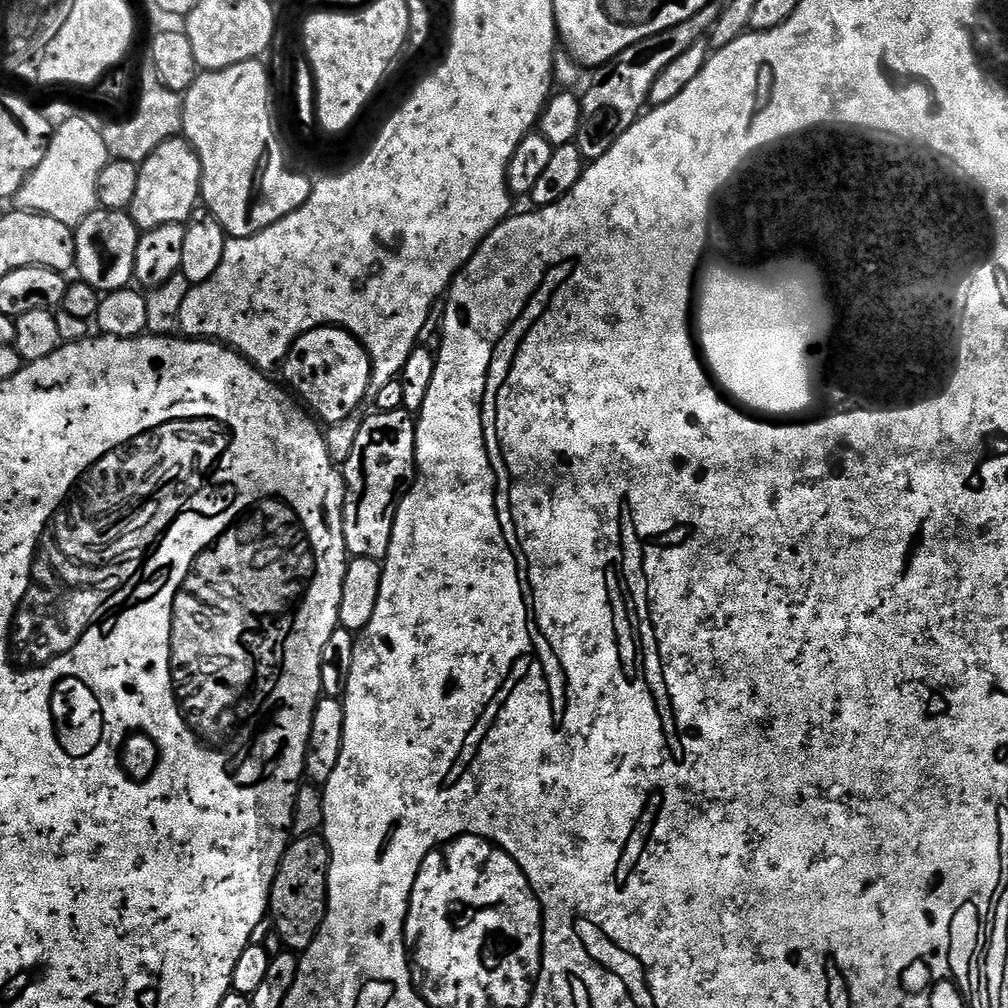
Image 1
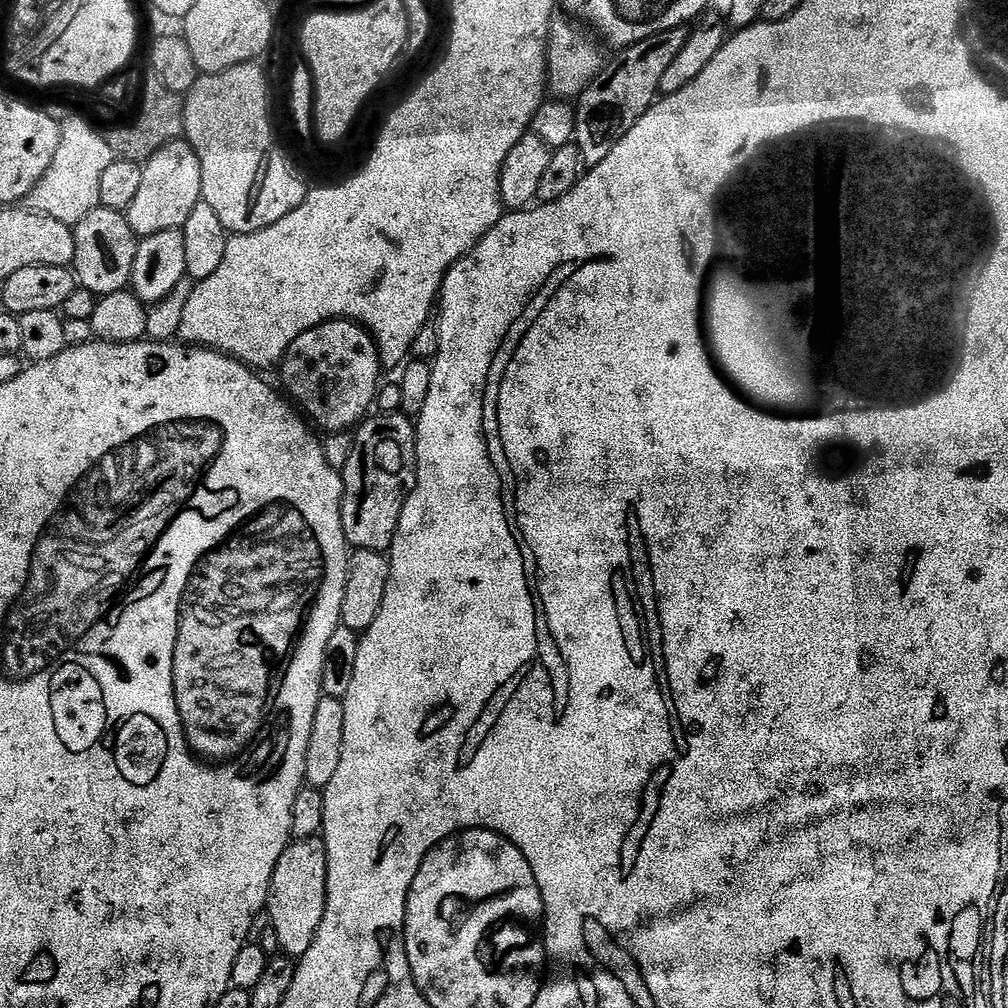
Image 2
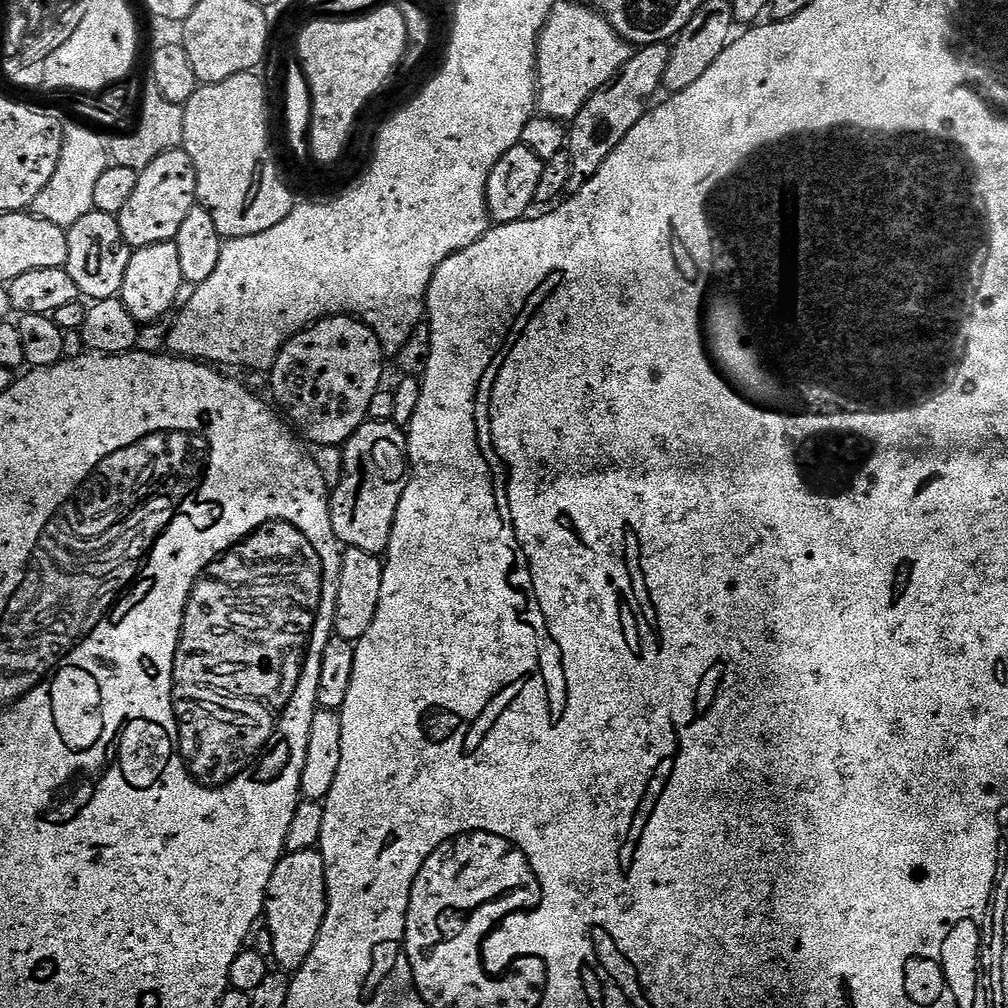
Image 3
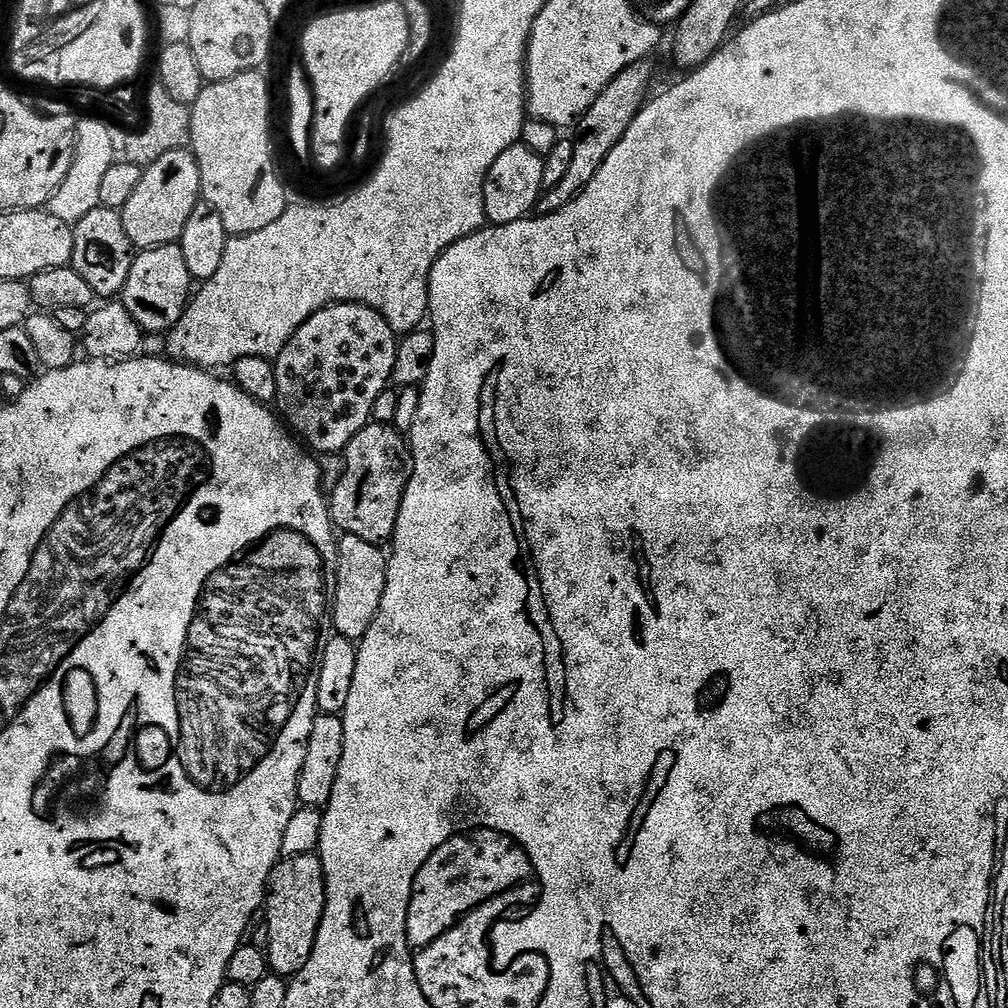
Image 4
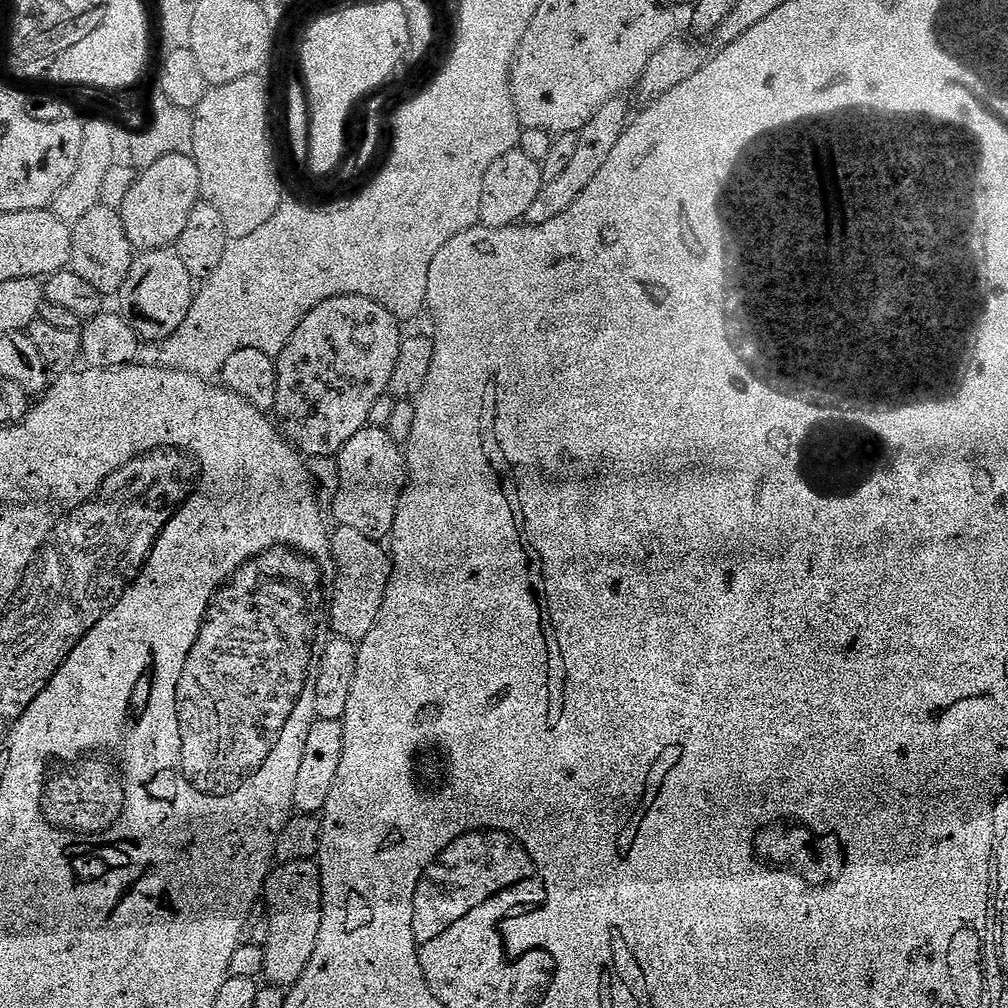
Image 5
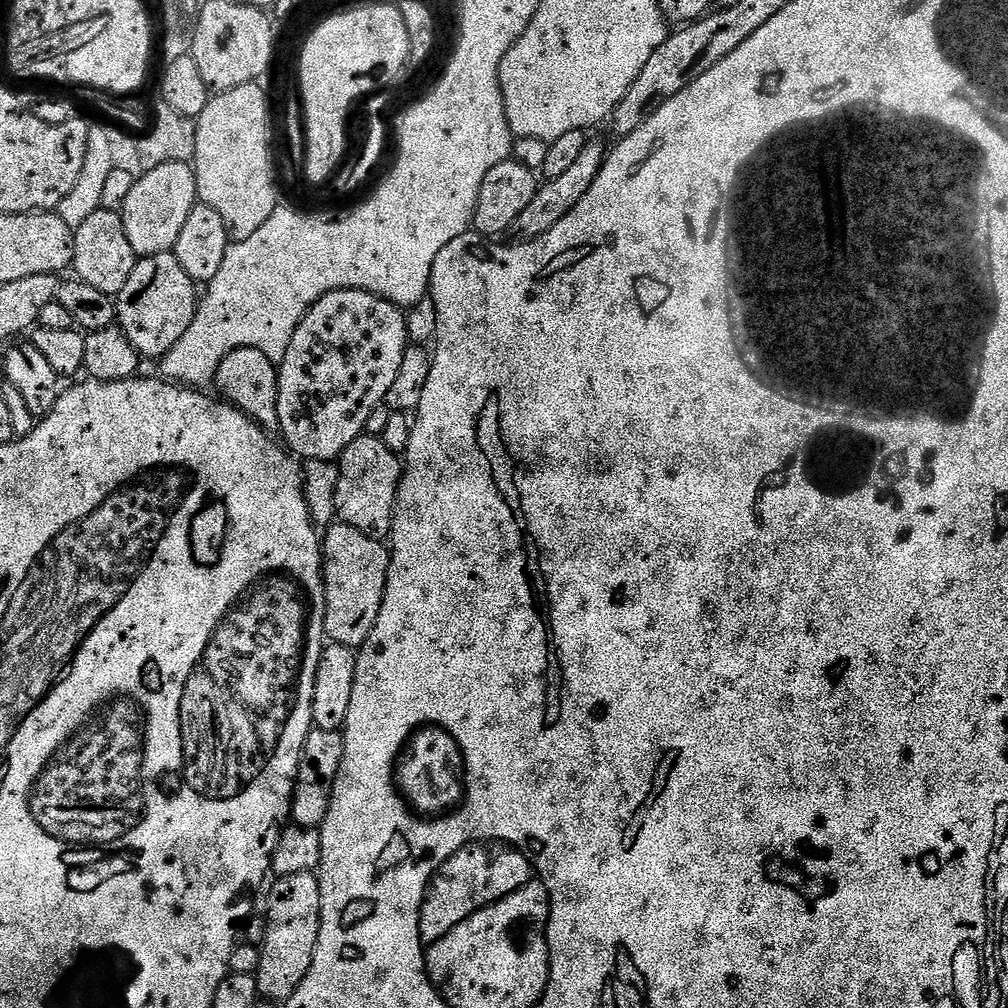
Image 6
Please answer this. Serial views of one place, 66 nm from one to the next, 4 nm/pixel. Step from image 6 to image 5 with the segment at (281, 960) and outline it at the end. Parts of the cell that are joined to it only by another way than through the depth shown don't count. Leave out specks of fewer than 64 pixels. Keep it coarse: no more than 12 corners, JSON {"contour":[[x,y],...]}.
{"contour":[[319,863],[273,867],[263,979],[287,990],[318,946]]}

